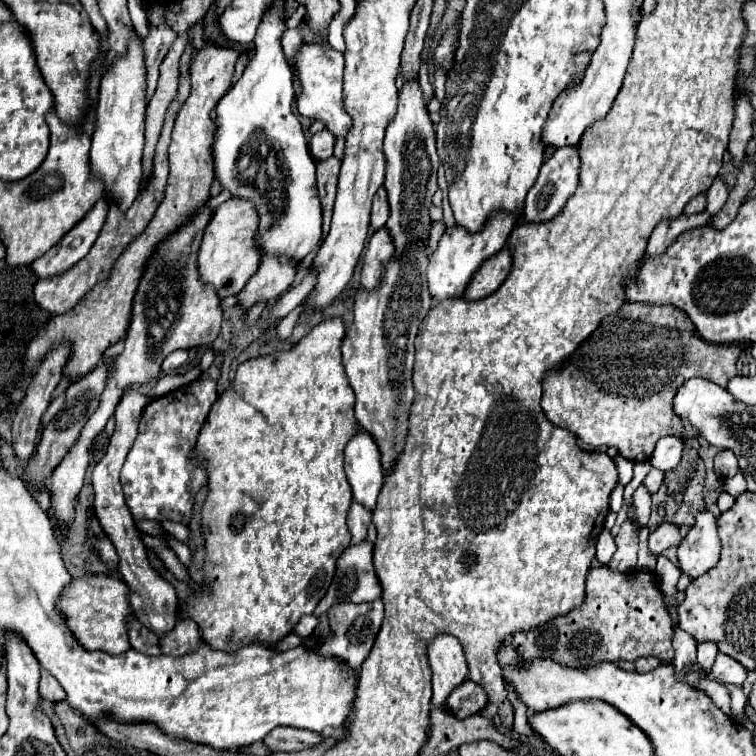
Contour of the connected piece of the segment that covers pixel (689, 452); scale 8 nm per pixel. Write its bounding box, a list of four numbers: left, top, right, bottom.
[665,438,699,496]

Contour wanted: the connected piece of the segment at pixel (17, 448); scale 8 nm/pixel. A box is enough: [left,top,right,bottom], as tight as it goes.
[11,346,67,462]

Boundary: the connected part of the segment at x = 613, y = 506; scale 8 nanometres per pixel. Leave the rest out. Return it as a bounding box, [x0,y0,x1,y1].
[609,484,624,513]

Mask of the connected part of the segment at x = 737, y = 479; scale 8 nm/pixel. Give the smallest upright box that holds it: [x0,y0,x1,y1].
[725,472,745,496]

